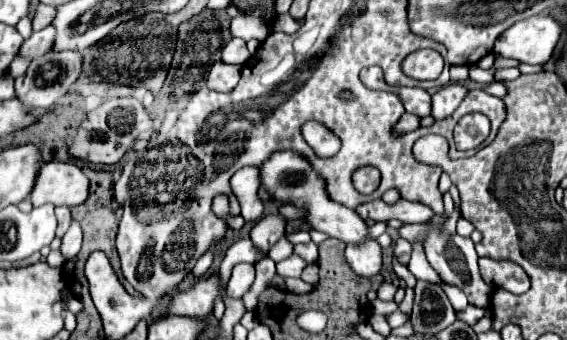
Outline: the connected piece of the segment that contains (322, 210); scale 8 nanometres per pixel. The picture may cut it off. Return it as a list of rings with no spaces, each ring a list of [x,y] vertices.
[[[272,152],[272,156],[268,156],[268,160],[264,160],[264,164],[258,168],[260,172],[260,184],[264,184],[266,192],[272,196],[274,204],[280,206],[294,206],[298,210],[306,210],[304,214],[304,222],[318,232],[328,234],[330,238],[338,238],[344,242],[362,242],[366,238],[366,224],[364,220],[350,208],[336,204],[326,188],[324,188],[324,178],[316,172],[316,168],[312,168],[312,164],[308,164],[308,160],[304,160],[304,156],[296,156],[296,152]]]

